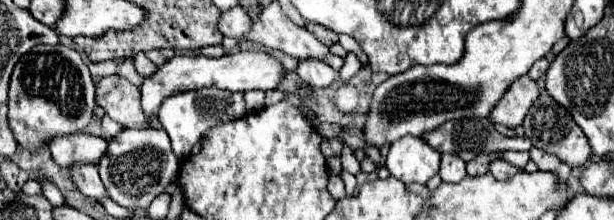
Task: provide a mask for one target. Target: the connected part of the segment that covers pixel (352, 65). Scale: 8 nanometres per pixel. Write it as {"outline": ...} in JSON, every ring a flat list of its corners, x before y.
{"outline":[[349,53,349,55,345,57,345,65,343,65,343,69,339,71,339,79,341,79,341,83,351,81,359,69,361,69,361,61,357,59,355,53]]}

